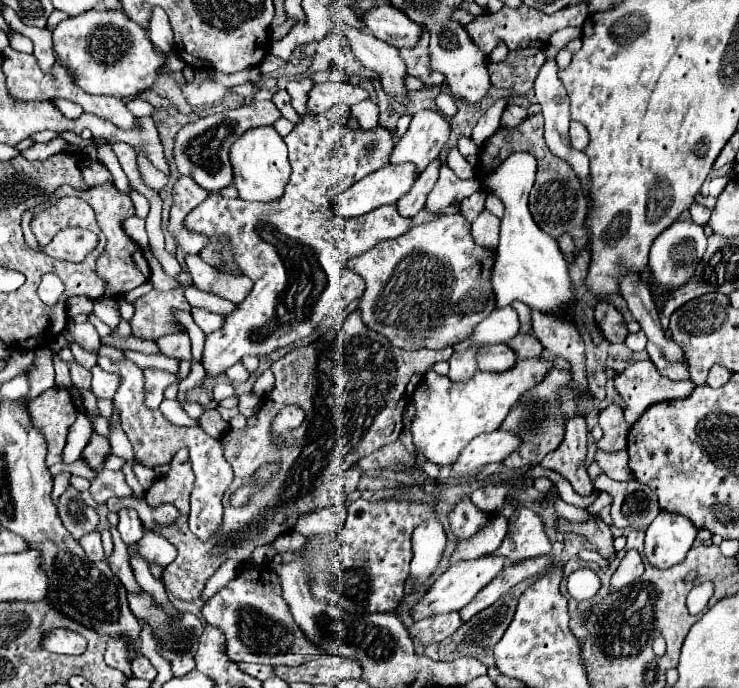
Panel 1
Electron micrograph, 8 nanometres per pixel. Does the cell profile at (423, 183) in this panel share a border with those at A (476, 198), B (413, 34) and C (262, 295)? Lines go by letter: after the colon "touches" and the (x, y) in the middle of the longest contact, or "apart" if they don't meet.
A: apart
B: apart
C: touches (400, 214)

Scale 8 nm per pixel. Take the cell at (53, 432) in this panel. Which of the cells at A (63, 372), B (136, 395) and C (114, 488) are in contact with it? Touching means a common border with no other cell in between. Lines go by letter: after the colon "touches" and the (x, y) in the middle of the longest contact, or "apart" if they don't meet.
A: touches (62, 387)
B: apart
C: apart

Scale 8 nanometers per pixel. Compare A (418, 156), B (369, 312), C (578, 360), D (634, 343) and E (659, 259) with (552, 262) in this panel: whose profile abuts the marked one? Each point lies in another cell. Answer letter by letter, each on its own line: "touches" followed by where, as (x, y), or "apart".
A: apart
B: touches (490, 280)
C: touches (555, 316)
D: apart
E: apart

